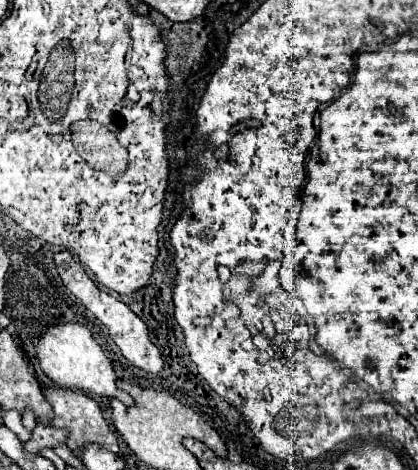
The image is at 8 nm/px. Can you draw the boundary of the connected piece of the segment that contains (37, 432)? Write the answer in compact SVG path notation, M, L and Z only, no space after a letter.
M38 424L34 428L32 440L26 442L24 448L36 454L40 448L52 448L52 446L64 444L64 442L66 442L66 430L54 430L50 426L46 426L46 424Z

